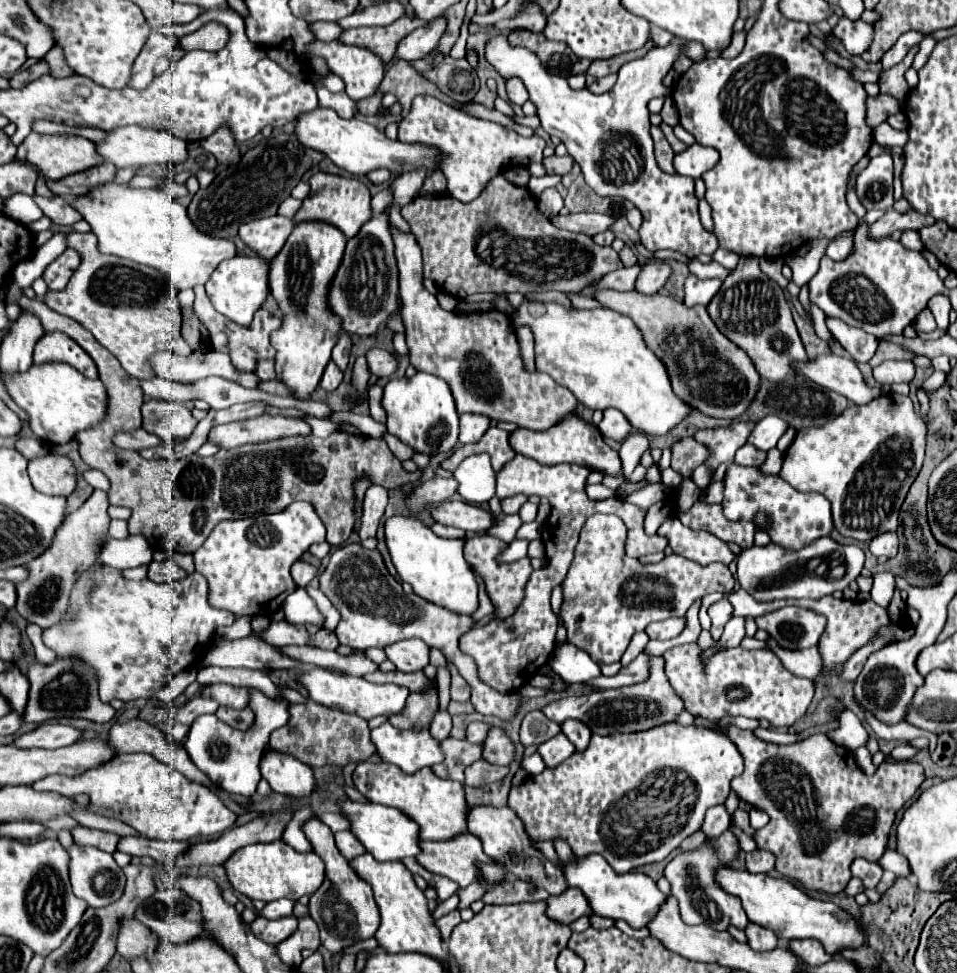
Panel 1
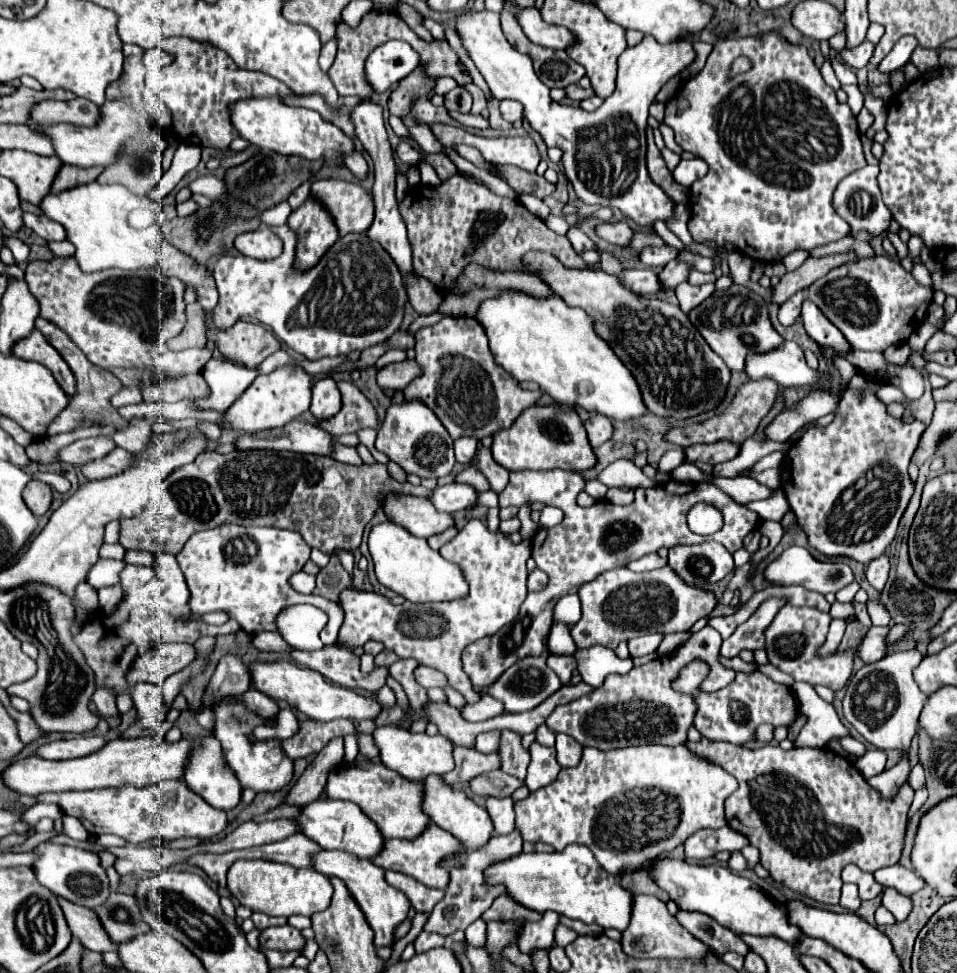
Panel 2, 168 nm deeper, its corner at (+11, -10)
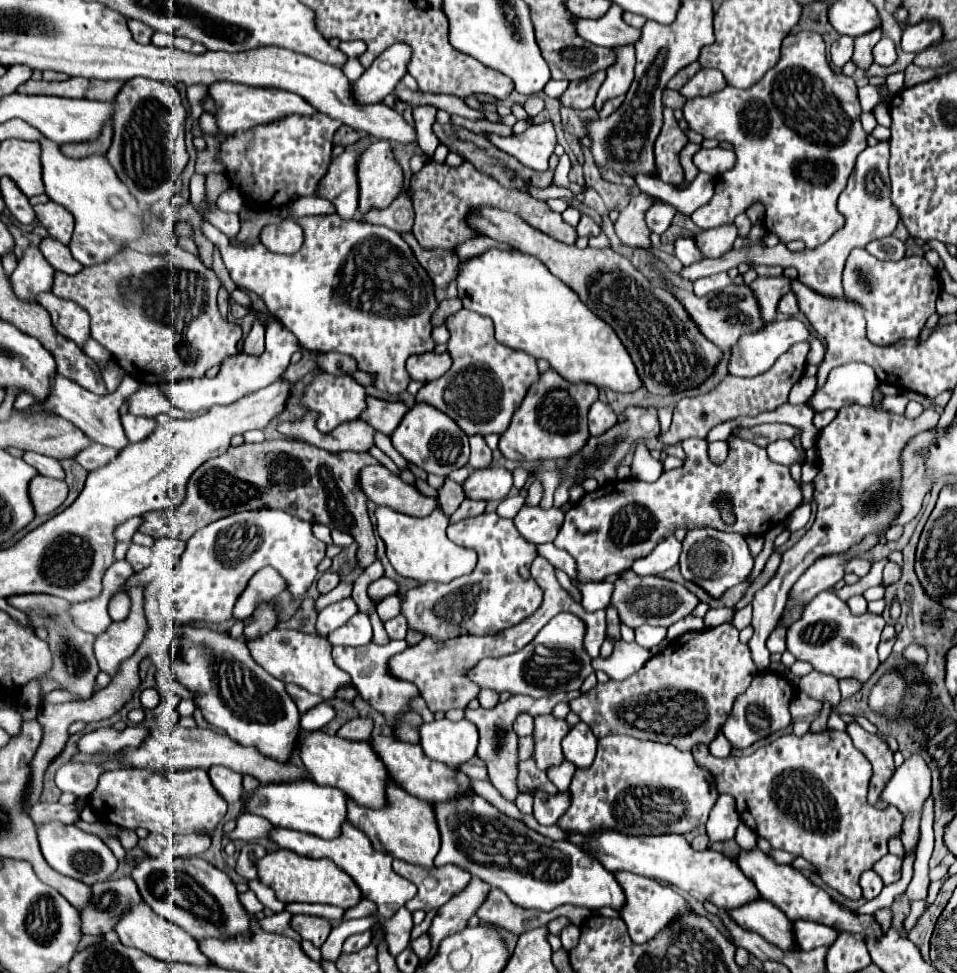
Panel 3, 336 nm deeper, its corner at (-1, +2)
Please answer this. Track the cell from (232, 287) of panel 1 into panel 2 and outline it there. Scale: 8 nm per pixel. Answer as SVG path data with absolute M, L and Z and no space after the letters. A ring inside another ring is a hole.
M269 227L283 241L283 252L278 259L258 261L248 257L220 257L214 265L214 279L218 287L218 305L212 309L212 321L218 329L226 331L242 317L256 319L274 329L274 335L284 341L296 353L306 355L310 361L322 359L326 355L346 355L352 349L366 349L372 347L388 337L402 323L404 305L406 305L406 291L402 285L402 275L392 263L392 257L378 245L372 243L366 233L348 233L346 237L338 239L334 247L320 259L320 263L310 271L294 271L294 247L296 235L284 227Z

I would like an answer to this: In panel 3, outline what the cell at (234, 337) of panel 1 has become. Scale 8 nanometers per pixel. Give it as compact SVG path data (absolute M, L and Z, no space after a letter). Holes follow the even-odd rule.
M254 321L252 325L252 331L248 333L248 337L244 339L242 343L242 353L246 355L254 355L254 357L260 357L264 353L264 325Z

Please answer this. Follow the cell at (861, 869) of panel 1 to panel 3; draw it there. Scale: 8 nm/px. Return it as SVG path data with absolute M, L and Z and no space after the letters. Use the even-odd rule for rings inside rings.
M888 853L886 857L882 857L878 863L876 863L876 873L884 879L884 885L890 885L890 883L896 883L900 879L900 869L902 869L902 857L896 857L892 853Z

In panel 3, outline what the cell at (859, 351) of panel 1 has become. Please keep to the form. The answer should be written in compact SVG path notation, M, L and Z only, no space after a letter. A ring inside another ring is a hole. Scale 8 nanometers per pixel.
M880 141L874 147L866 147L854 167L854 173L842 191L838 199L838 211L846 217L846 225L836 231L826 243L818 245L816 249L804 249L800 253L792 253L786 249L786 245L776 245L776 247L762 247L762 237L766 235L766 227L762 221L754 223L748 241L748 249L732 249L720 259L704 259L698 261L692 267L684 267L680 271L682 277L696 281L698 277L706 277L712 273L726 273L732 267L738 267L740 263L746 263L750 267L756 265L780 265L780 267L796 267L798 269L798 279L804 281L810 289L816 289L816 293L824 293L826 297L842 297L842 269L846 263L848 253L854 247L866 247L874 239L882 239L886 235L892 235L892 231L898 225L898 213L890 201L890 177L888 177L888 159L890 159L890 143Z

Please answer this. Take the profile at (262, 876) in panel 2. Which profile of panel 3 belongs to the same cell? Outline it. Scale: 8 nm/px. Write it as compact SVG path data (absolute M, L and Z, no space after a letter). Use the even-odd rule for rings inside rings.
M278 849L258 863L258 879L276 891L276 897L284 903L328 903L342 909L356 907L362 901L360 887L330 859L308 859L292 851Z

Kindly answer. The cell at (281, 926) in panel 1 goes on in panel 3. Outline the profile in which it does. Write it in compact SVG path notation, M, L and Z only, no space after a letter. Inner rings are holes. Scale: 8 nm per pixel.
M294 915L292 917L292 929L300 933L302 939L312 941L316 947L322 947L324 941L328 939L332 925L324 917L310 917L310 915Z

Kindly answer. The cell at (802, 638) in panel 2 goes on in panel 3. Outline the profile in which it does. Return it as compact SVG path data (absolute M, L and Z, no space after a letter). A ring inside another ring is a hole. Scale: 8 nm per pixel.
M822 591L804 607L804 617L796 621L792 629L788 629L786 645L796 659L810 663L820 673L832 675L836 679L852 677L864 683L880 665L878 643L884 625L886 623L882 615L870 611L864 615L852 615L846 601L842 601L832 591Z

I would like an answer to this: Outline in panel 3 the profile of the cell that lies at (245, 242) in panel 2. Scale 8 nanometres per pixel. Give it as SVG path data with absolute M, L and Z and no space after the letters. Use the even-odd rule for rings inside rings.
M284 219L284 221L276 223L276 225L264 227L264 231L260 235L260 241L272 253L292 255L292 253L300 251L302 243L304 243L304 231L296 221Z

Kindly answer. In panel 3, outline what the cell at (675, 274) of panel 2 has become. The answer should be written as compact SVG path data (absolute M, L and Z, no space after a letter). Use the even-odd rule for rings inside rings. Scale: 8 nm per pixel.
M730 223L730 225L720 225L698 233L696 243L700 245L700 251L704 253L704 257L716 259L734 247L736 237L738 237L738 229L734 223Z

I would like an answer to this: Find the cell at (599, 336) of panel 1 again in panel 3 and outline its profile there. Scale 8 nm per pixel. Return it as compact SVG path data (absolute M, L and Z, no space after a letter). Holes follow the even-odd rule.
M488 249L478 257L460 261L458 265L458 297L466 309L476 311L494 321L496 339L512 349L522 349L536 359L546 359L550 365L568 381L588 381L598 389L608 387L618 393L636 391L642 381L636 373L636 367L624 349L622 341L616 337L612 327L594 315L582 301L564 285L558 277L548 273L548 269L532 255L520 253L516 249Z

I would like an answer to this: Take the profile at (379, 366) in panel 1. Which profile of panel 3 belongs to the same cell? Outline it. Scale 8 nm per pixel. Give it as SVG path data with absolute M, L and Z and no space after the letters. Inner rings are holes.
M424 353L412 355L406 363L406 369L414 381L436 381L452 367L452 357L448 353Z

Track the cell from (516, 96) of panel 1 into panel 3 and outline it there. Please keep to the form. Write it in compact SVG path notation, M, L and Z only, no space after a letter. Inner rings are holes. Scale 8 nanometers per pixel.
M532 95L532 97L528 97L528 99L526 99L524 109L526 109L526 113L528 113L530 117L536 117L536 115L538 115L538 113L544 109L544 101L542 101L540 97Z

